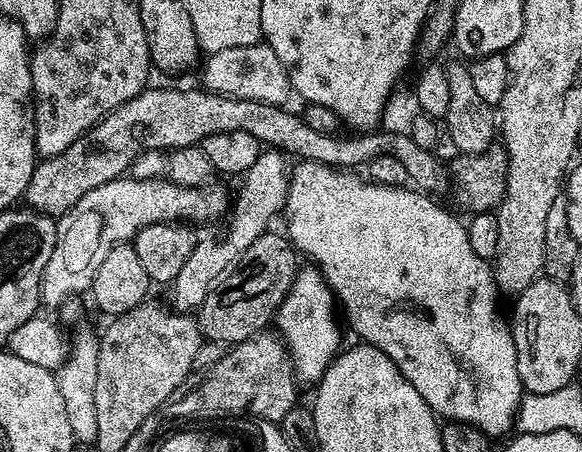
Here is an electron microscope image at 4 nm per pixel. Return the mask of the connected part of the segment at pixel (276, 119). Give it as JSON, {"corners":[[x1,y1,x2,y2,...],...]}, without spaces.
{"corners":[[148,86,141,94,134,96,129,102,122,104,117,110,113,110,107,117,95,125,90,132,86,132,69,150,65,150,56,156,40,159,36,163,33,174,29,178,29,184,25,193,26,207,36,212,43,212,46,216,64,216,69,209,77,206,89,190,97,190,97,186,103,186,110,180,118,180,130,169,131,163,147,150,174,150,176,148,194,148,202,145,203,140,214,132,232,132,233,130,245,130,253,134,253,138,260,145,270,146,275,150,282,150,299,160,315,160,319,164,327,164,330,168,342,168,347,170,358,169,358,164,366,165,378,156,392,156,398,158,405,165,408,181,418,191,424,194,436,194,449,180,449,172,444,161,435,155,434,151,417,146,410,134,398,136,395,132,383,132,384,130,372,130,366,134,351,134,348,140,342,140,342,135,326,136,317,134,305,123,302,115,286,112,286,107,277,104,262,104,256,100,238,100,228,96,216,96,202,87,196,88,154,88]]}

